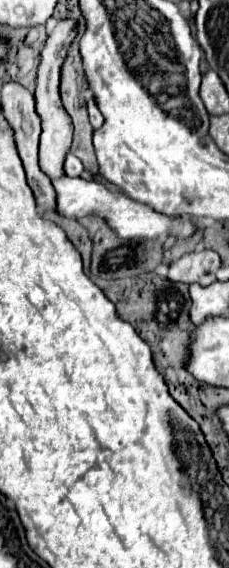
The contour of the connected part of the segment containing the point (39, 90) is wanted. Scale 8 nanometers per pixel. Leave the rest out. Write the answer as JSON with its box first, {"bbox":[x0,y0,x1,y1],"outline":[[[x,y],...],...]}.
{"bbox":[34,19,76,181],"outline":[[[66,19],[60,21],[52,33],[48,35],[48,41],[42,49],[42,59],[40,59],[40,67],[38,67],[38,87],[34,91],[36,97],[36,111],[42,119],[42,137],[40,137],[40,169],[54,181],[64,177],[64,159],[70,151],[72,145],[72,123],[70,117],[66,115],[66,109],[62,107],[60,101],[60,93],[58,93],[58,83],[60,83],[60,65],[66,57],[66,49],[72,43],[72,39],[76,37],[76,23]]]}

